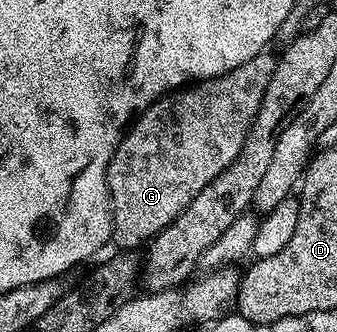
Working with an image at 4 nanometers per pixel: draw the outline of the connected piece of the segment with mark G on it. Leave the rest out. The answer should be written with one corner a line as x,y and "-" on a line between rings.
269,50
262,51
252,57
252,61
244,61
244,65
236,65
236,69
228,73
169,92
131,122
106,170
106,190
110,192
110,237
113,246
118,246
115,248
138,249
141,243
142,246
149,244
194,200
204,185
216,181
216,177
240,157
240,149
244,149
252,121
264,101
268,81
272,81
276,59
270,54

